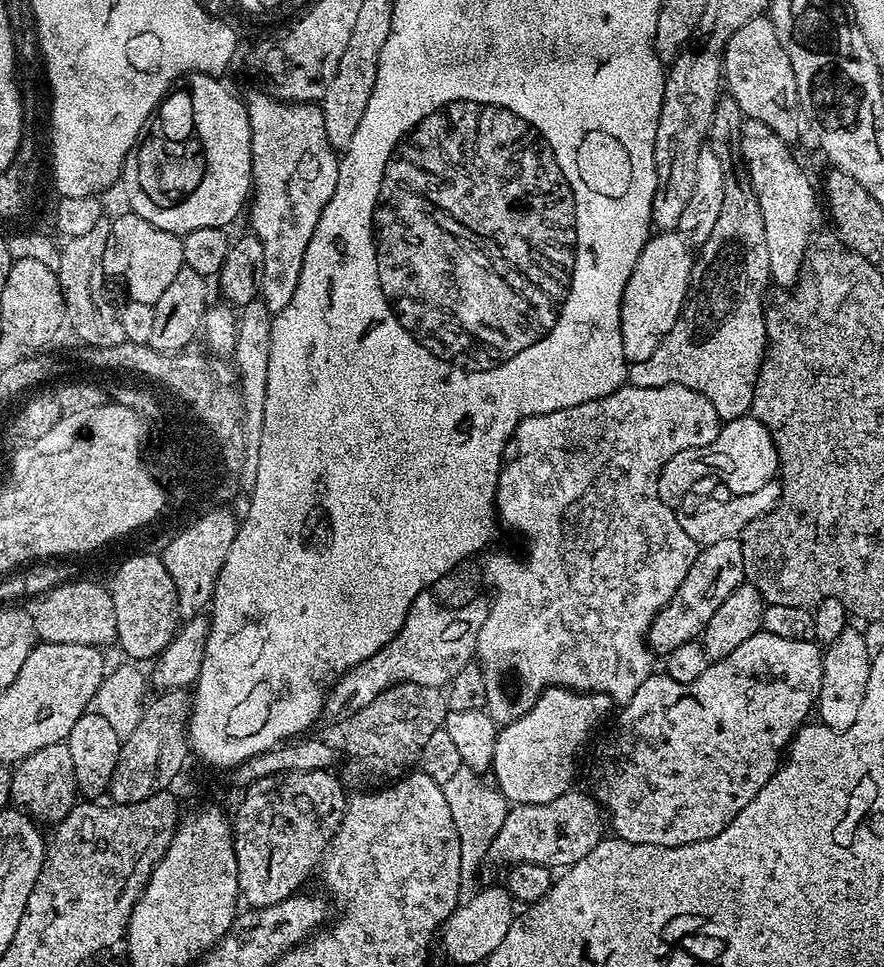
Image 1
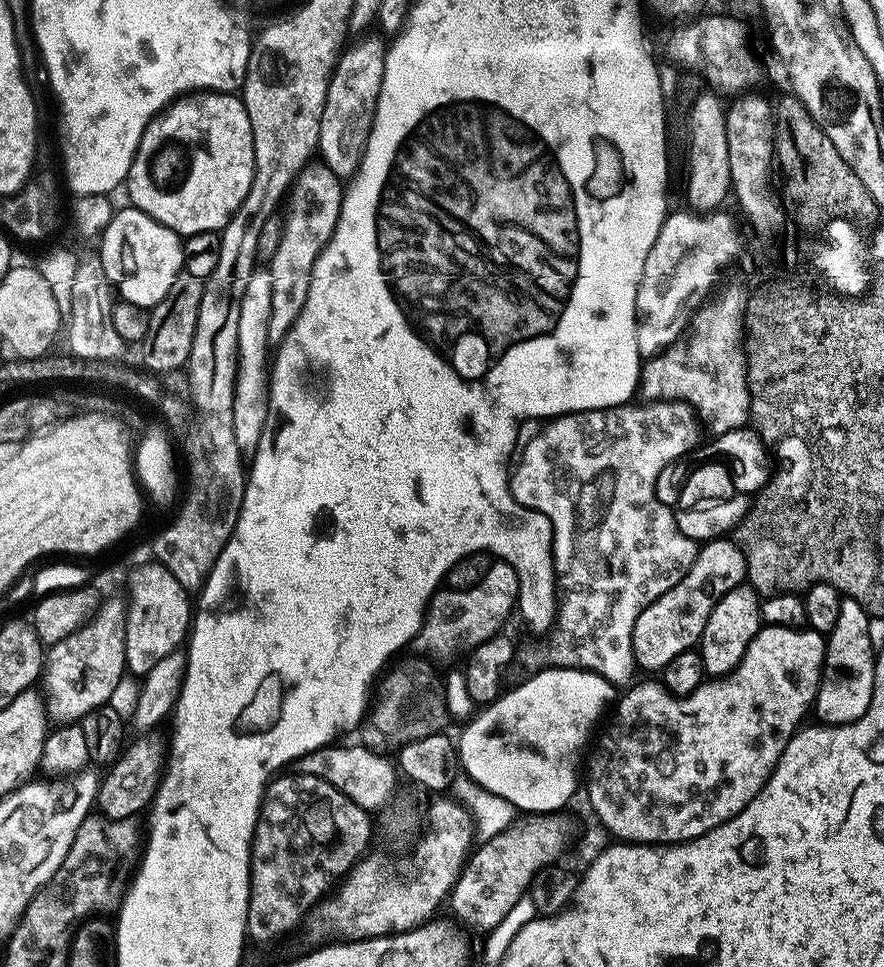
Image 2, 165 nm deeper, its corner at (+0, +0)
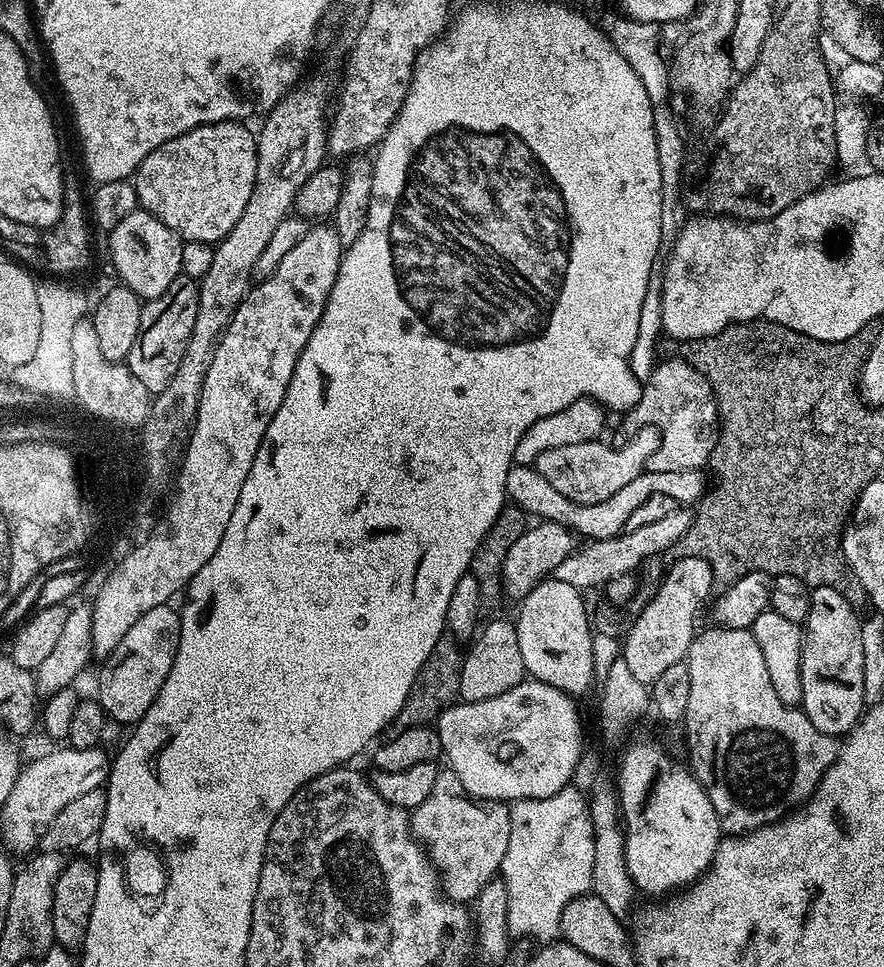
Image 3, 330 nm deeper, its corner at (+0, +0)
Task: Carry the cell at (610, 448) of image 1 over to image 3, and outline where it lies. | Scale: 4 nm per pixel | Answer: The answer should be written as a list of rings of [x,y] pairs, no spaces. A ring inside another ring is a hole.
[[[654,424],[637,427],[636,437],[621,448],[611,448],[599,439],[578,442],[574,445],[557,446],[542,450],[534,467],[558,494],[579,504],[601,504],[610,494],[618,494],[626,482],[645,471],[650,454],[660,449],[660,430]]]

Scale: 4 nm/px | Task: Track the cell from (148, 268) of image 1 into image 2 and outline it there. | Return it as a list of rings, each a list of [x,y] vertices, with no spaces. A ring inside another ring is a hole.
[[[125,206],[121,212],[119,209],[113,215],[110,226],[106,226],[104,235],[99,237],[98,244],[100,244],[98,262],[104,267],[104,277],[118,293],[119,299],[145,310],[151,310],[158,302],[162,302],[170,286],[174,286],[174,278],[178,278],[184,271],[184,240],[174,230],[162,226],[142,210],[131,206]]]

